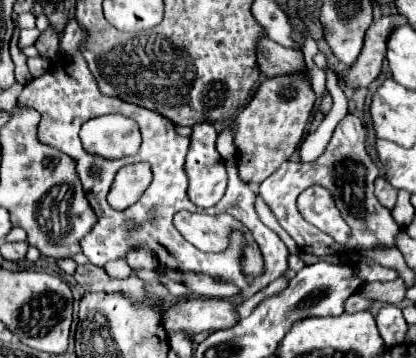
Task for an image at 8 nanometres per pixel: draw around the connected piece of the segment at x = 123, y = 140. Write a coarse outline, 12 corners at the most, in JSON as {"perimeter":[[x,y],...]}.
{"perimeter":[[122,114],[88,120],[80,130],[86,152],[132,156],[138,124]]}

